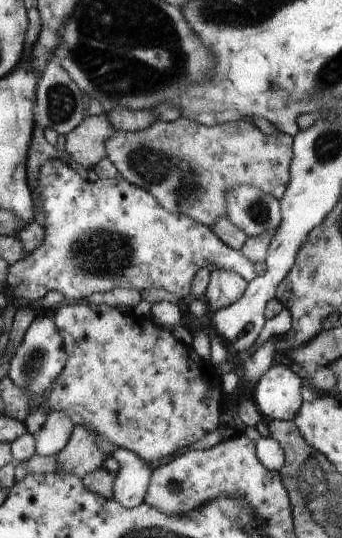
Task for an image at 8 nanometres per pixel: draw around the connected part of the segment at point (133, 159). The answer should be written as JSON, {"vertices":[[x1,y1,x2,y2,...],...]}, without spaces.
{"vertices":[[177,118,170,122,153,120,149,127,134,132,118,132,115,130,106,140,107,157,117,168,119,175,137,187,152,192,156,200,173,214,183,214,207,227,215,223,215,219,228,217,228,191,237,186,255,186,265,193,280,200,288,189,291,177,292,149,294,136,275,131,271,135,263,134,257,126,242,119,208,128,195,120]]}

